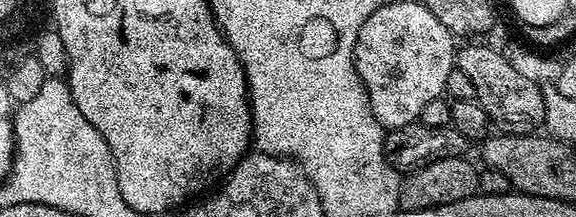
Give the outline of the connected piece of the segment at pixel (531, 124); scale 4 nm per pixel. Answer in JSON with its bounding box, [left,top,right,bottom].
[455,45,545,135]

